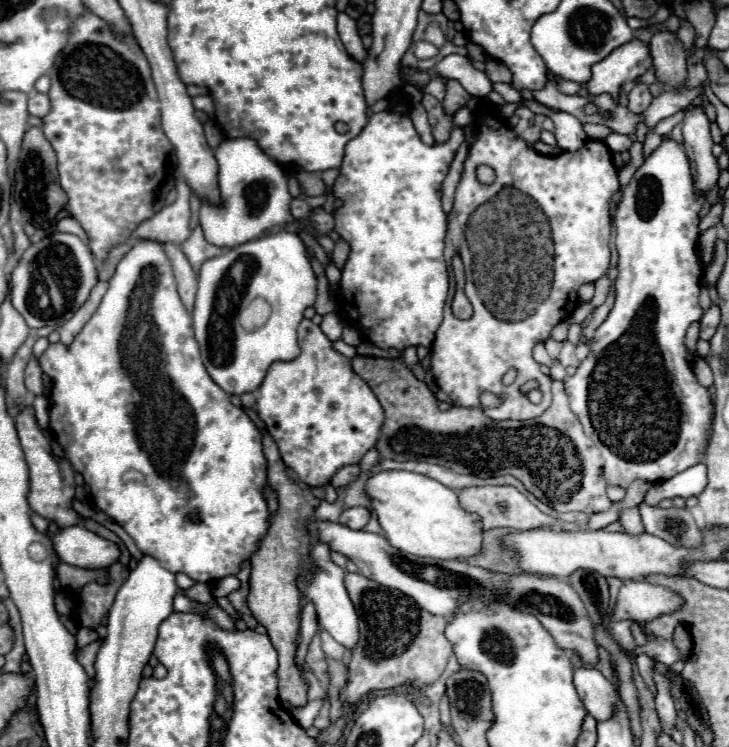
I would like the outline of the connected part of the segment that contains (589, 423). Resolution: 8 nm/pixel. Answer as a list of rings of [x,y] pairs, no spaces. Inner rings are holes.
[[[664,140],[646,160],[644,164],[634,172],[634,180],[626,188],[622,188],[622,200],[616,210],[616,248],[618,248],[618,278],[616,278],[616,304],[606,318],[606,322],[596,330],[594,342],[590,344],[590,354],[588,358],[578,366],[574,376],[568,376],[564,380],[568,398],[570,398],[570,408],[578,416],[578,420],[584,426],[584,432],[592,438],[592,442],[600,448],[602,458],[604,458],[604,476],[610,484],[620,484],[628,486],[628,480],[644,478],[644,480],[668,480],[676,476],[678,472],[684,472],[686,468],[702,462],[704,450],[706,450],[706,438],[712,430],[710,424],[710,414],[712,414],[712,404],[710,404],[710,394],[704,386],[700,386],[692,374],[690,364],[686,362],[686,348],[684,348],[684,334],[692,322],[698,322],[700,316],[704,314],[700,304],[698,304],[698,292],[700,292],[700,276],[702,276],[702,264],[696,256],[696,242],[698,242],[698,212],[702,208],[700,198],[694,196],[694,182],[690,174],[690,164],[684,154],[684,148],[674,142],[674,140]]]

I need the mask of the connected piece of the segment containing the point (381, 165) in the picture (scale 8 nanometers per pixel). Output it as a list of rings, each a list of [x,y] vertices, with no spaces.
[[[392,98],[392,112],[378,112],[378,114],[372,114],[368,124],[364,126],[364,130],[352,138],[348,144],[346,144],[346,154],[344,154],[344,160],[342,160],[342,166],[340,166],[340,174],[332,186],[332,194],[342,200],[342,206],[334,212],[334,230],[350,244],[350,256],[342,268],[342,280],[340,280],[340,298],[344,300],[344,308],[349,320],[356,320],[358,328],[362,330],[362,334],[378,348],[382,350],[390,350],[390,348],[396,348],[400,352],[404,352],[404,348],[408,348],[410,344],[432,344],[434,340],[434,334],[436,334],[436,328],[440,326],[440,320],[442,320],[442,314],[444,314],[444,304],[446,304],[446,296],[448,296],[448,268],[446,268],[446,262],[444,262],[444,236],[446,236],[446,214],[442,210],[442,198],[440,198],[440,188],[442,188],[442,180],[448,172],[448,166],[450,162],[454,160],[454,154],[458,150],[458,146],[462,144],[464,140],[464,132],[460,128],[456,128],[456,134],[452,136],[452,140],[444,142],[442,148],[432,148],[432,146],[426,146],[420,136],[416,134],[414,130],[414,124],[408,116],[408,106],[410,106],[410,100],[404,100],[404,98]]]

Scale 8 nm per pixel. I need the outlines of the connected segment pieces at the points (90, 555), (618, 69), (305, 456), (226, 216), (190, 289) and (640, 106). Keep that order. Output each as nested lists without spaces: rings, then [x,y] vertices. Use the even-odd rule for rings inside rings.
[[[80,524],[60,528],[56,534],[50,534],[50,540],[62,562],[80,568],[106,568],[120,556],[116,544],[96,536]]]
[[[632,40],[616,48],[610,56],[606,56],[604,60],[592,66],[592,76],[586,82],[588,94],[590,96],[610,94],[618,98],[620,86],[624,82],[634,82],[650,66],[652,62],[650,62],[648,44],[642,44],[640,40]]]
[[[302,320],[298,326],[298,342],[300,342],[298,358],[280,362],[278,366],[270,366],[260,386],[256,410],[262,422],[266,424],[266,430],[278,444],[284,464],[296,472],[300,482],[314,488],[328,484],[338,468],[346,464],[358,464],[362,456],[370,448],[374,448],[380,436],[380,426],[384,422],[384,412],[376,396],[372,396],[368,384],[364,384],[364,380],[360,380],[360,376],[352,372],[350,360],[332,348],[332,342],[324,336],[320,326],[312,324],[310,320]]]
[[[226,138],[214,150],[214,156],[218,162],[220,202],[202,202],[200,206],[200,226],[210,244],[218,248],[236,248],[264,236],[268,230],[296,222],[290,212],[292,196],[288,192],[286,170],[272,160],[254,138]]]
[[[164,244],[166,252],[168,252],[168,258],[172,260],[172,268],[174,268],[174,276],[176,276],[176,282],[178,282],[178,294],[180,294],[180,300],[184,302],[186,310],[192,312],[194,310],[194,298],[196,298],[196,286],[198,286],[198,280],[196,280],[196,274],[192,272],[186,256],[182,254],[180,248],[176,248],[174,244]]]
[[[636,82],[634,88],[628,94],[628,110],[634,114],[642,114],[652,102],[652,94],[648,90],[648,84]]]

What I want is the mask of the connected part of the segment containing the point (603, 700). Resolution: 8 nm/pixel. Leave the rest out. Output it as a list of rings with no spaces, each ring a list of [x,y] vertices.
[[[580,666],[574,670],[574,686],[586,710],[596,720],[608,720],[612,716],[612,708],[616,702],[614,686],[602,676],[602,672],[592,666]]]

